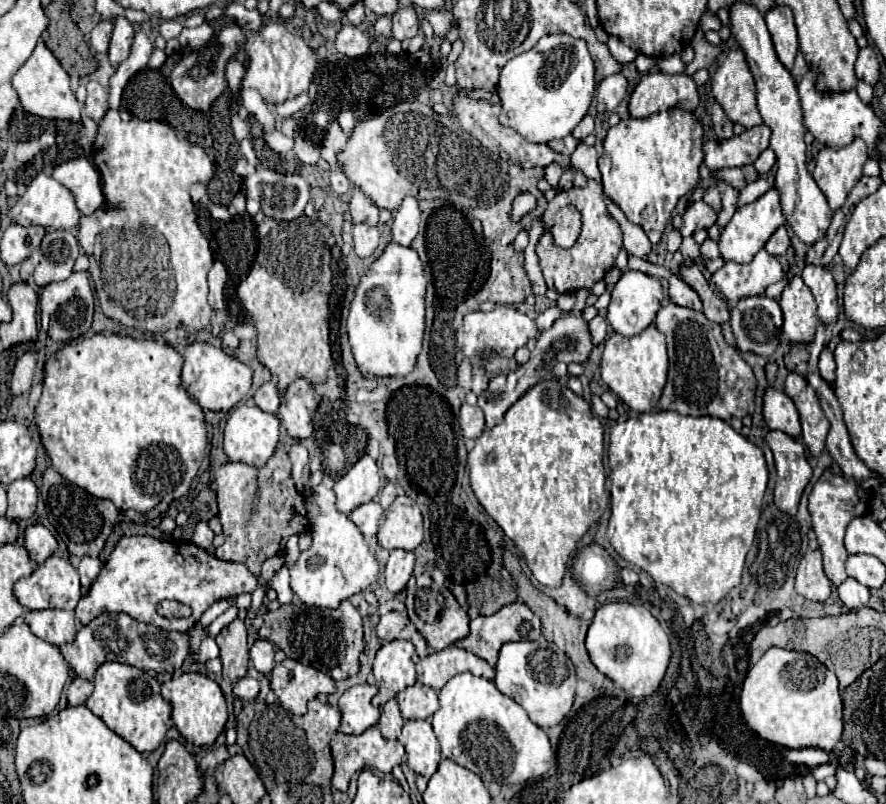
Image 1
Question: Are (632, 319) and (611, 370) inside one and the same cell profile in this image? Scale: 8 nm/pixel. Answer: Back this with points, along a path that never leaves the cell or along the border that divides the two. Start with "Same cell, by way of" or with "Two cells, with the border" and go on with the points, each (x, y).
Two cells, with the border (615, 332), (626, 337), (633, 337), (654, 324)

